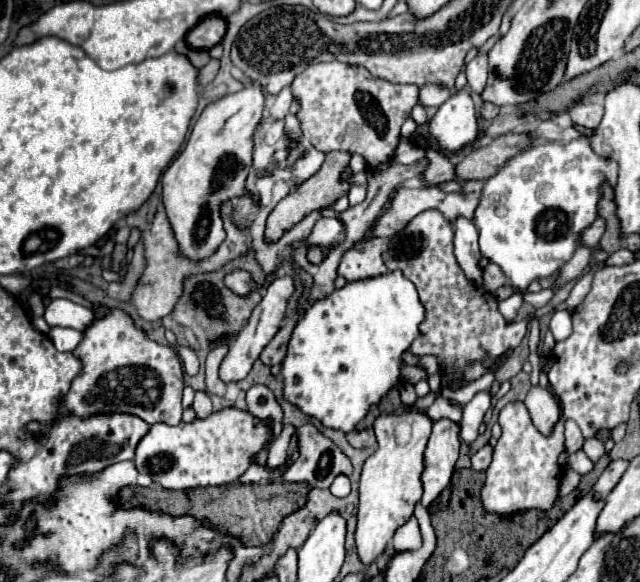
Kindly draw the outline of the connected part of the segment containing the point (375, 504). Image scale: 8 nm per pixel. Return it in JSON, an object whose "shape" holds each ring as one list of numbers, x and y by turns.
{"shape":[[389,413,379,415,373,421,377,451,363,465,359,487,359,521,355,531,359,557,367,565,385,551,387,543,395,535,395,529,413,515,415,503,423,495,423,451,431,433,431,425,433,421,421,413]]}

